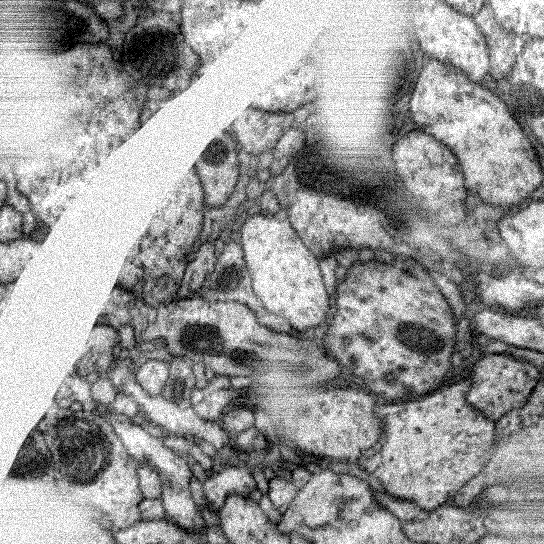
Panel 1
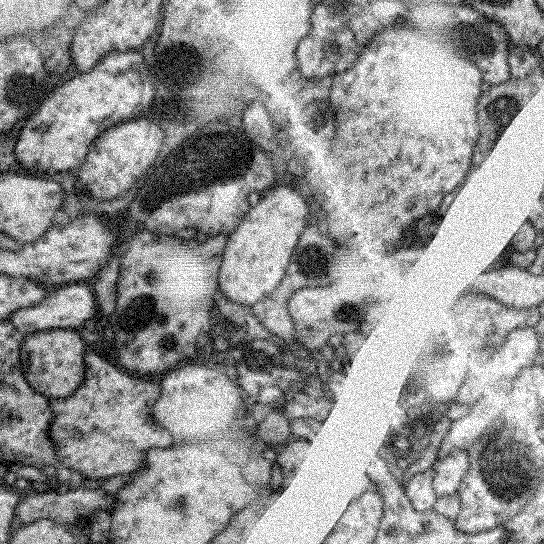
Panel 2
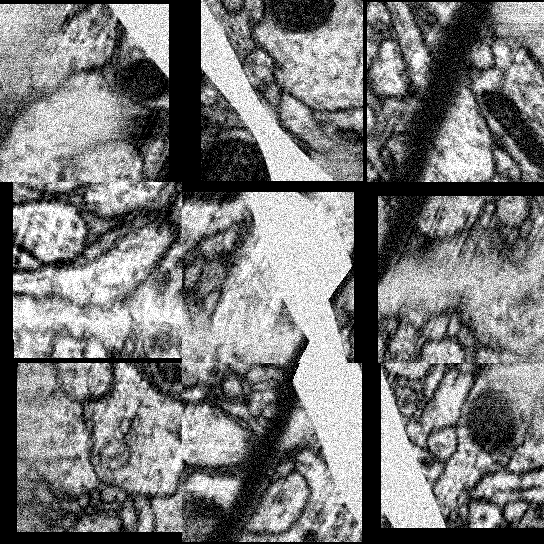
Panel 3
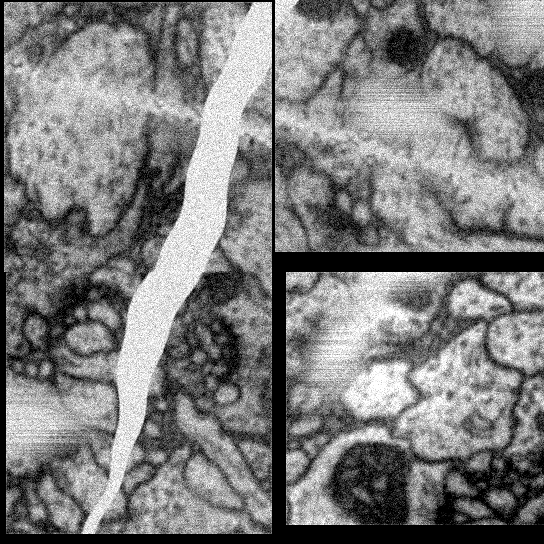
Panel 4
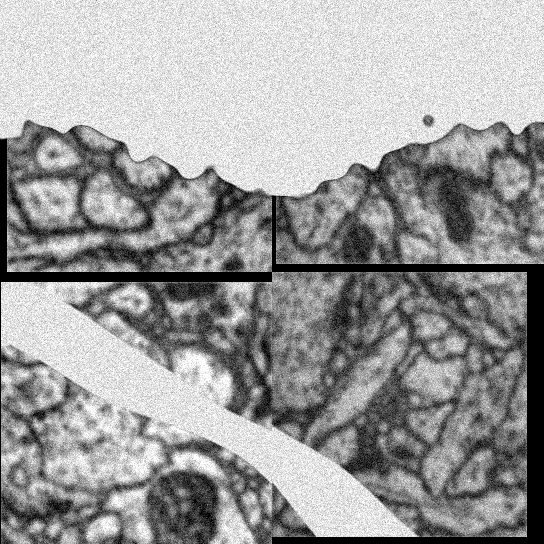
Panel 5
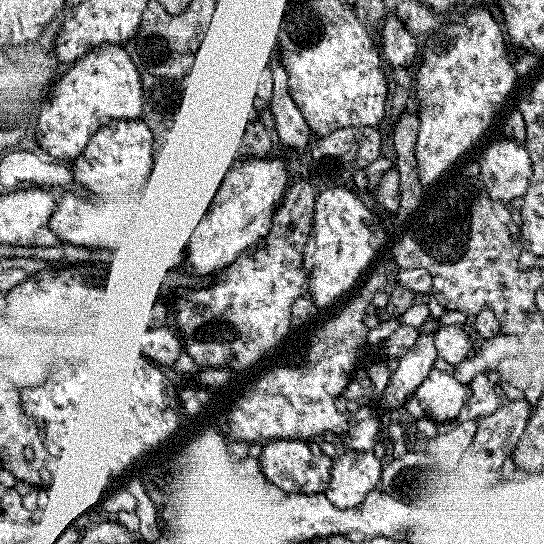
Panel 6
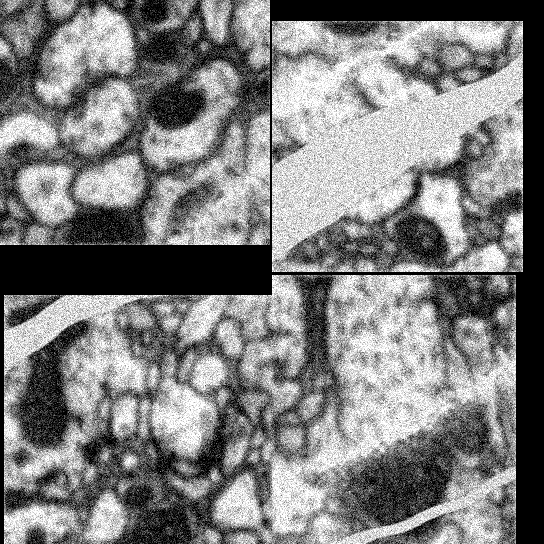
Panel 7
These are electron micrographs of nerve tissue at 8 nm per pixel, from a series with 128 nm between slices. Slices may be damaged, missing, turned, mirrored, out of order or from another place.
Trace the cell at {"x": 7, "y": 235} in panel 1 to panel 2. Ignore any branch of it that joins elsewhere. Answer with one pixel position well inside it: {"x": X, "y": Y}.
{"x": 524, "y": 236}

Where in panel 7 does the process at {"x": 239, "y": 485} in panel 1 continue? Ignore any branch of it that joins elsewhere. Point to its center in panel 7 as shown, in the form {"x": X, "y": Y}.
{"x": 42, "y": 534}

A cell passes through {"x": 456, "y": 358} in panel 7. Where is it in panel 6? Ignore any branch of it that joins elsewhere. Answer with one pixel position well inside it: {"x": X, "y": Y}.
{"x": 514, "y": 128}

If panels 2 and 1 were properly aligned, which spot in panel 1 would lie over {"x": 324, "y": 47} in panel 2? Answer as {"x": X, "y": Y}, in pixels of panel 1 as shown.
{"x": 164, "y": 54}

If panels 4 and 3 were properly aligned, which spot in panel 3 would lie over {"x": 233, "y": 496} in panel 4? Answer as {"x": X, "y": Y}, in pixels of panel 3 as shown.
{"x": 260, "y": 512}

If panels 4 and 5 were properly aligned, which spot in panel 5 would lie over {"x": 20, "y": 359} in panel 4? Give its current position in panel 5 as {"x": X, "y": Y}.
{"x": 496, "y": 344}

